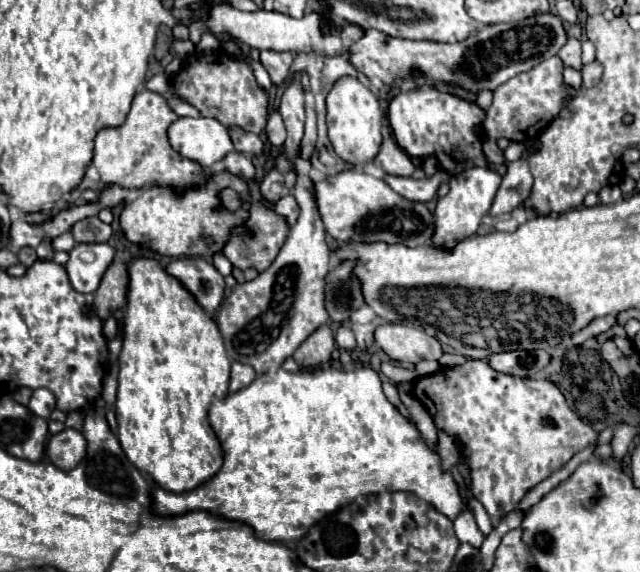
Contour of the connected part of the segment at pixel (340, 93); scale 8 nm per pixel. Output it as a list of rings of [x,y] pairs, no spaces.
[[[351,76],[339,78],[327,96],[329,140],[331,140],[337,156],[353,166],[369,164],[379,154],[383,118],[385,118],[385,114],[379,106],[377,96],[367,86],[363,86],[357,78],[351,78]]]

